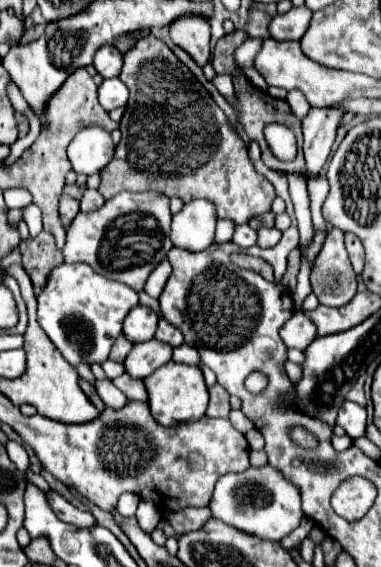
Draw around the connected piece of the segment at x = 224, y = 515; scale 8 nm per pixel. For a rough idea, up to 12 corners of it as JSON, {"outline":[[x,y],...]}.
{"outline":[[270,465],[220,477],[216,519],[282,541],[304,517]]}

